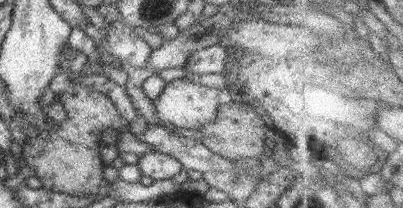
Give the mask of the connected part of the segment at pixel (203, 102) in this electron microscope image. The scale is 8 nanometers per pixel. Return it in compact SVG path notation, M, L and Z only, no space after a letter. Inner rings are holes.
M188 78L176 79L166 83L163 92L154 99L154 105L158 116L158 125L167 128L187 129L190 131L197 131L207 124L214 121L216 112L219 110L221 103L219 103L219 94L223 88L211 88L210 86L203 86L202 84L195 84Z

